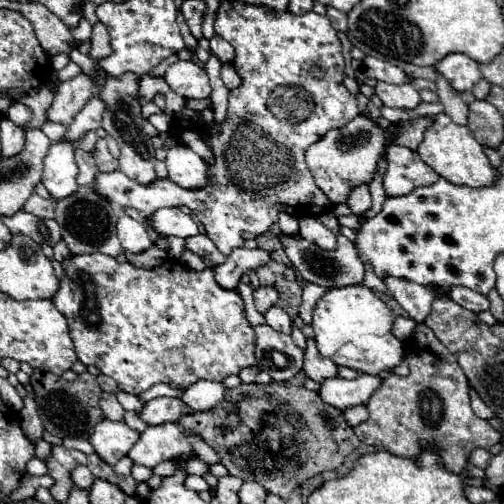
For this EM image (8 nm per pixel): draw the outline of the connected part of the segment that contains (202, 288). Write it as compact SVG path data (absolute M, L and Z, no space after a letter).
M106 254L68 256L62 266L64 276L52 302L68 322L76 356L84 366L92 364L102 374L114 378L120 390L142 394L160 382L172 388L188 388L202 378L222 382L226 376L256 364L256 334L244 316L244 300L236 290L220 288L212 268L196 272L180 260L168 258L158 268L144 270L128 262L118 264Z

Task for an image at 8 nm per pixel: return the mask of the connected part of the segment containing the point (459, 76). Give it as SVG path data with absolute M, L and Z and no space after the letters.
M448 54L436 64L436 70L450 82L456 92L472 90L472 86L482 80L478 64L466 54Z

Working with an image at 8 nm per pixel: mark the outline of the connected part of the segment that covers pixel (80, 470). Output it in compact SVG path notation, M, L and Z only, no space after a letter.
M86 466L74 468L70 478L72 478L74 488L80 488L80 490L88 490L88 488L92 486L92 482L94 482L94 476L92 476L92 472L90 472Z

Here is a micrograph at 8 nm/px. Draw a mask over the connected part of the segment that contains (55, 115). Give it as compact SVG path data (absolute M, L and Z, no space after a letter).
M78 74L68 82L58 84L58 94L48 110L48 120L70 126L80 108L98 92L94 78L88 74Z

